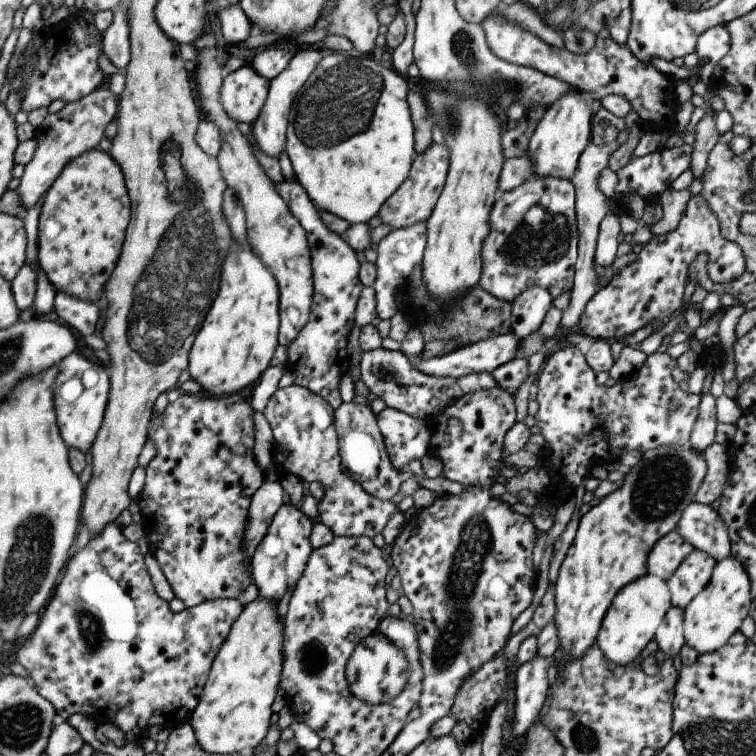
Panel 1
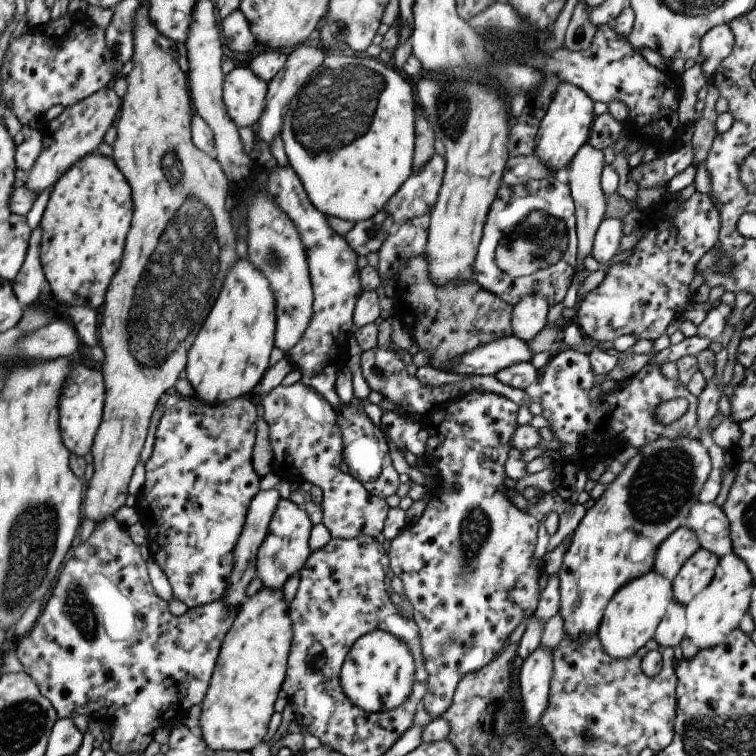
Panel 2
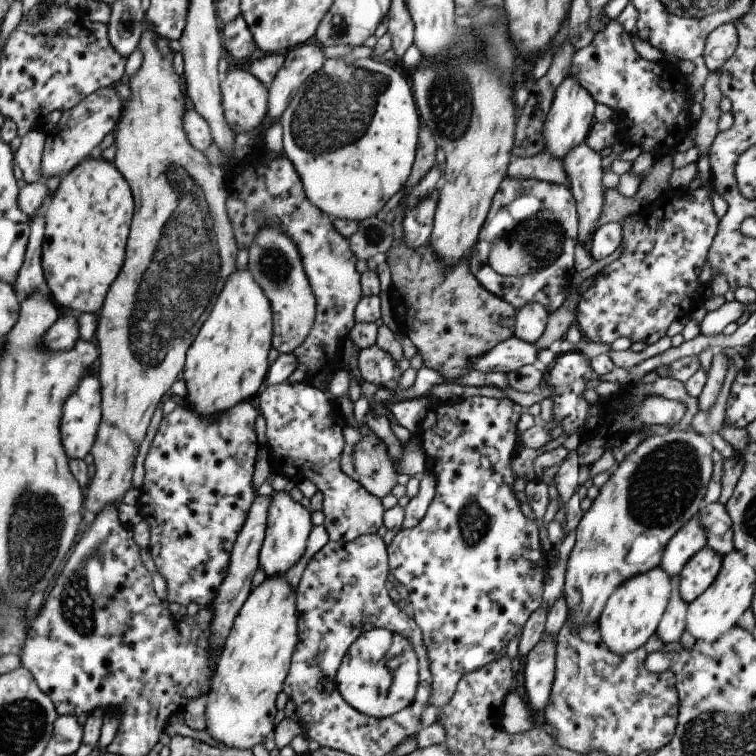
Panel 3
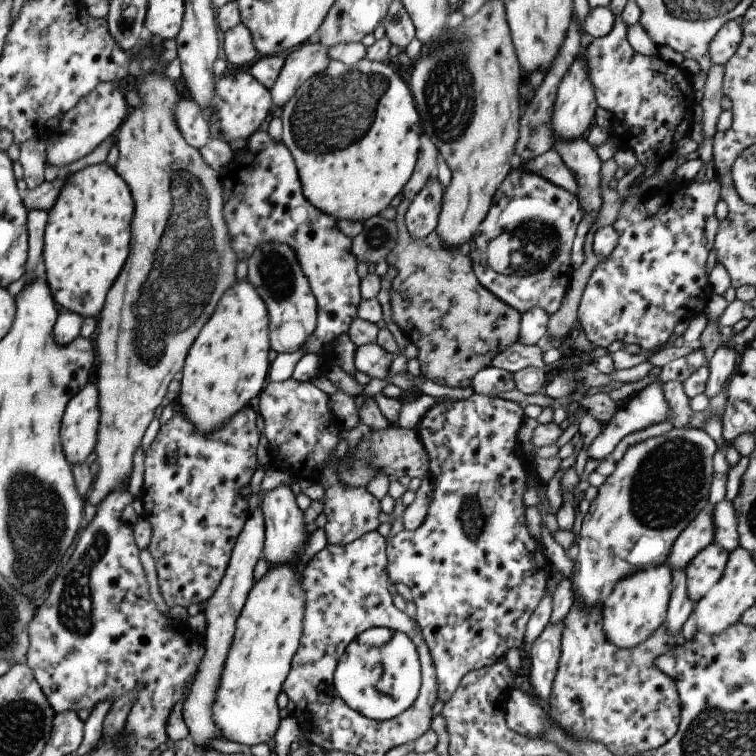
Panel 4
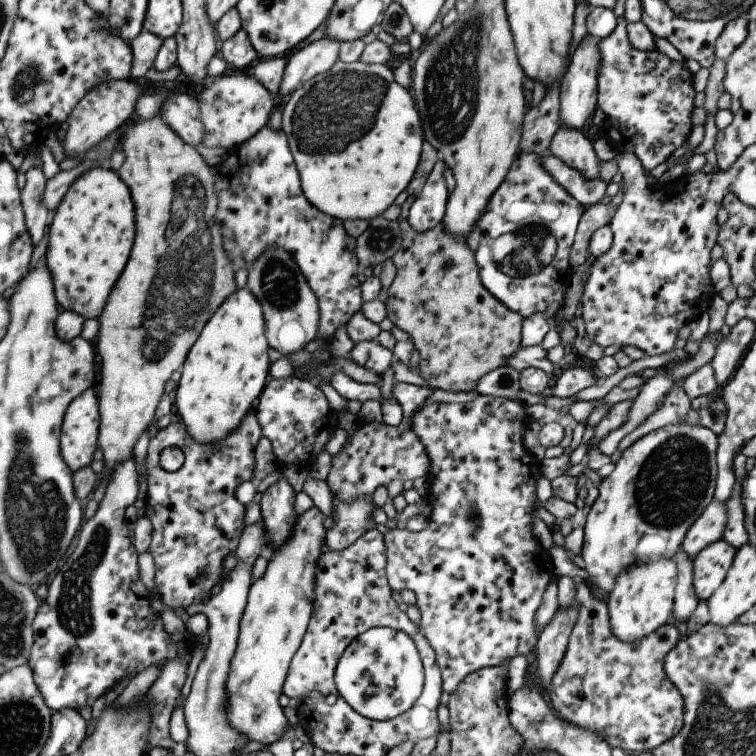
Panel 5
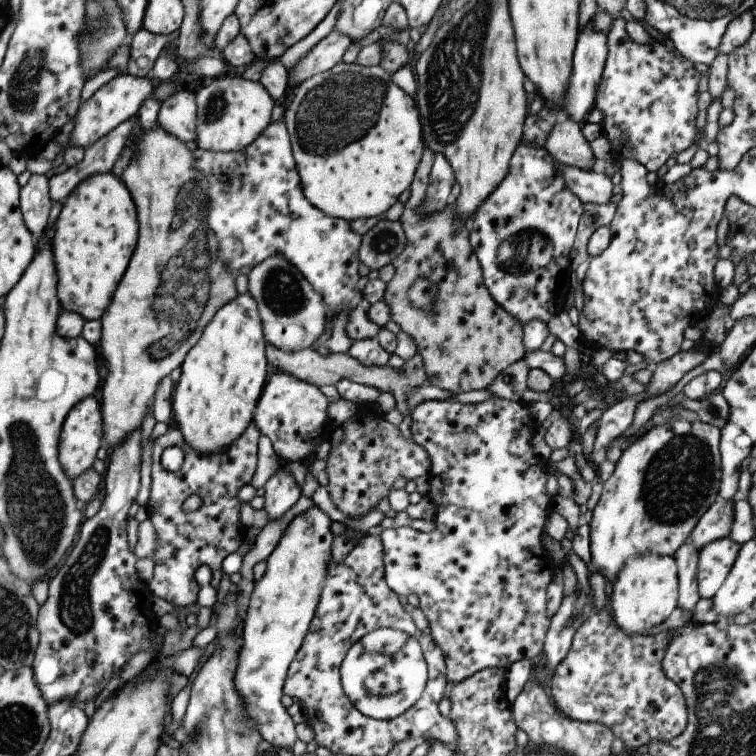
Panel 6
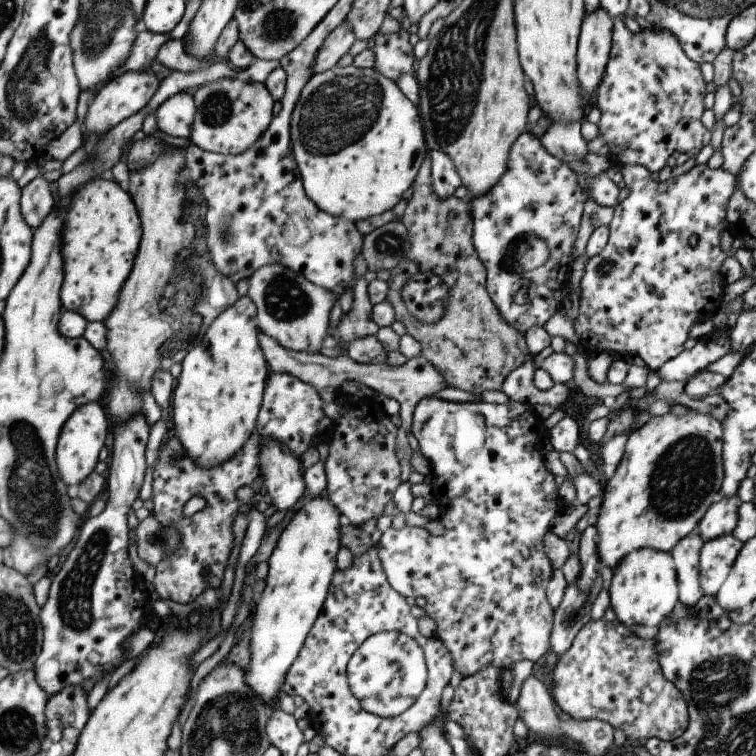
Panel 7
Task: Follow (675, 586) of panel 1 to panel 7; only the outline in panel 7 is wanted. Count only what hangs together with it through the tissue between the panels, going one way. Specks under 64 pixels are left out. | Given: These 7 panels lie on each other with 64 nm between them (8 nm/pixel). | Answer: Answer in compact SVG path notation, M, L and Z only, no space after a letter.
M731 533L706 540L698 552L698 583L703 595L714 596L742 547Z

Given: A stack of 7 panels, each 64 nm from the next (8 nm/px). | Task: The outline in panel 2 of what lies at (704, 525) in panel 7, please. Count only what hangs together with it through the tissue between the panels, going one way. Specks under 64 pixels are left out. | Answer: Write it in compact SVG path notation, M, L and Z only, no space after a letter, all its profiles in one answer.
M677 527L656 547L653 570L670 581L681 565L700 548L696 534L687 527Z

